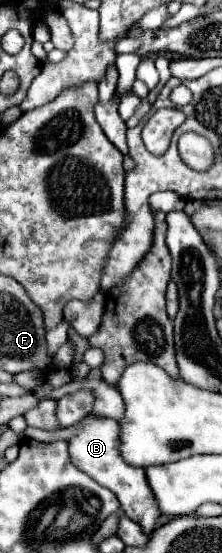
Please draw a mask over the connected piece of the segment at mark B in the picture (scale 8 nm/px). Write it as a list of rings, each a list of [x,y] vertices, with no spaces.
[[[83,418],[85,426],[69,440],[69,454],[71,454],[71,462],[87,472],[95,482],[99,482],[101,486],[109,488],[121,502],[121,510],[127,518],[131,518],[133,522],[141,524],[141,528],[149,534],[155,530],[155,522],[161,516],[161,510],[155,502],[153,490],[147,482],[145,470],[143,468],[135,468],[129,466],[121,452],[119,452],[119,424],[111,422],[107,418]]]

